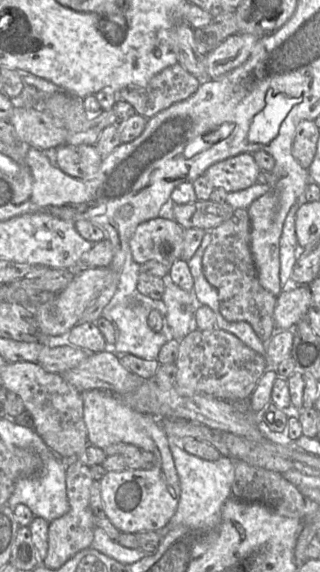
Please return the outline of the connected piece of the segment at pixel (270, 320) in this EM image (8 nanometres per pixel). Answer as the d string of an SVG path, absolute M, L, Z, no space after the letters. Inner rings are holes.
M236 209L222 224L211 229L211 242L202 258L203 273L217 290L219 309L229 322L246 321L262 342L276 333L274 309L277 297L261 286L250 248L250 217L247 209Z

